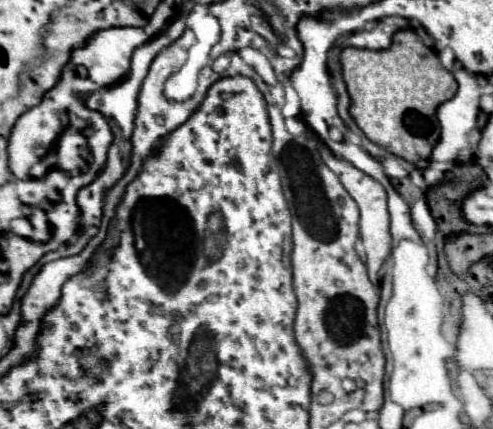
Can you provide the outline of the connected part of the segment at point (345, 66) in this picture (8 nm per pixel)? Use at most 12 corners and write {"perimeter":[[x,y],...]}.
{"perimeter":[[416,32],[344,48],[350,114],[406,162],[430,160],[458,90]]}

